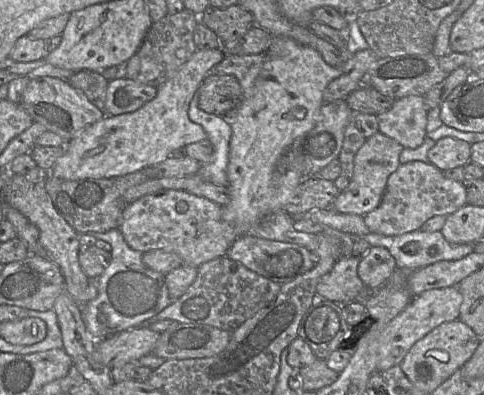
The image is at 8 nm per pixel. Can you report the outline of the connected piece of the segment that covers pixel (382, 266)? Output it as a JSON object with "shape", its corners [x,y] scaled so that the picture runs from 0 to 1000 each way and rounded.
{"shape":[[[767,623],[742,656],[738,691],[760,732],[785,727],[820,678],[814,651],[791,625]]]}

